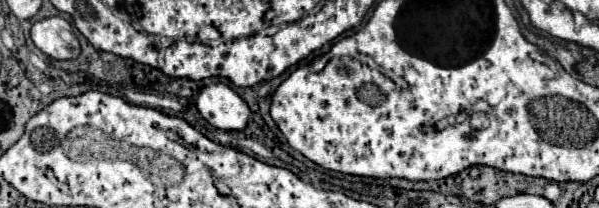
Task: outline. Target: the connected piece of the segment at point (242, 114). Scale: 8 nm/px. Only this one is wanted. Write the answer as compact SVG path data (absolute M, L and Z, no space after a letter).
M211 83L197 95L199 113L217 129L241 131L249 121L247 103L225 83Z

